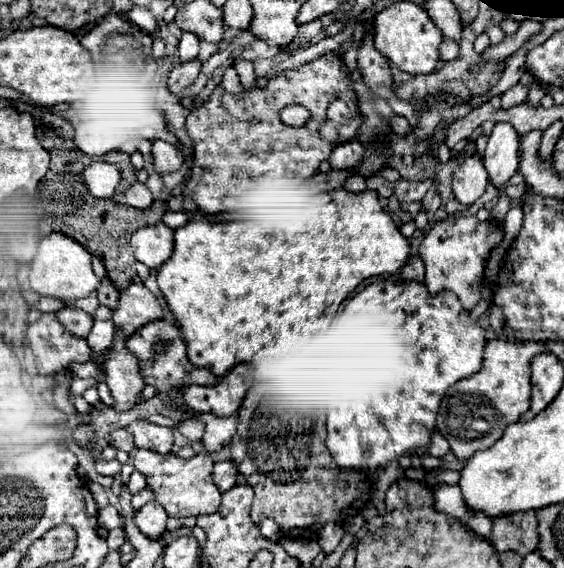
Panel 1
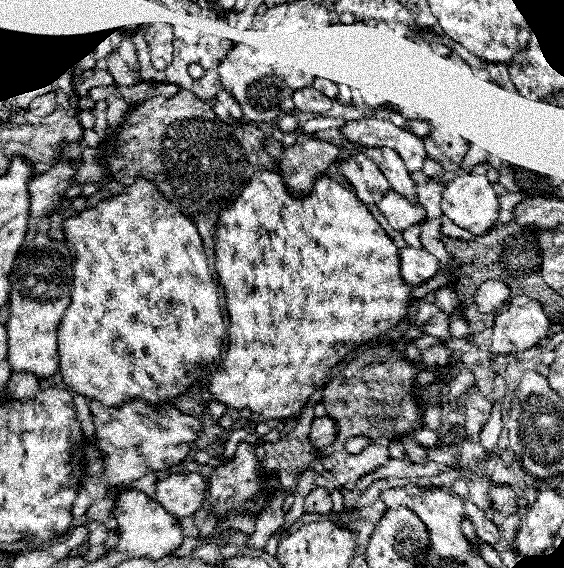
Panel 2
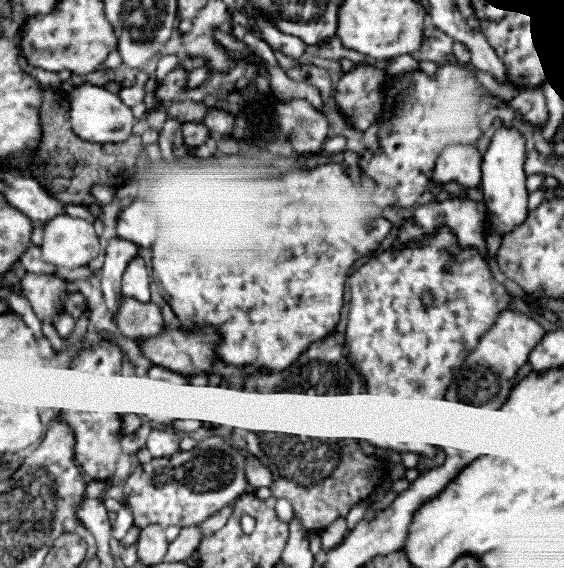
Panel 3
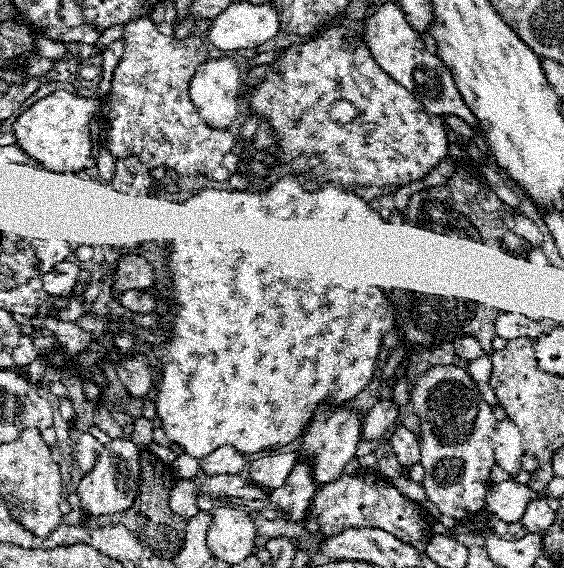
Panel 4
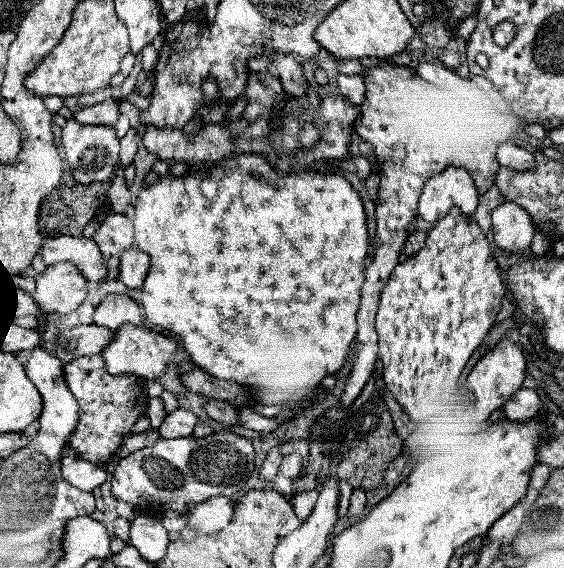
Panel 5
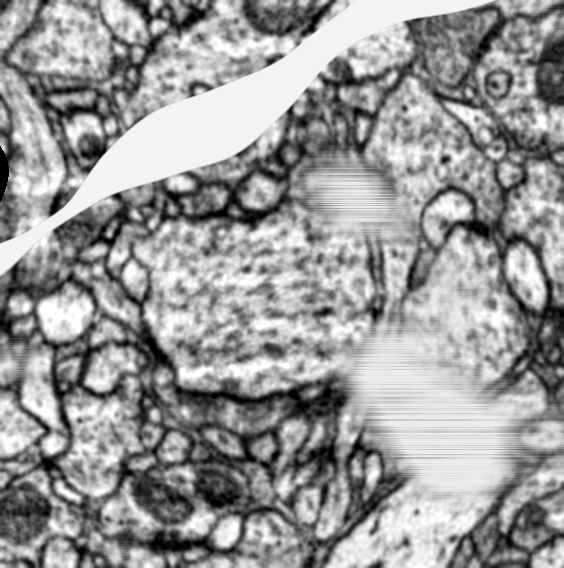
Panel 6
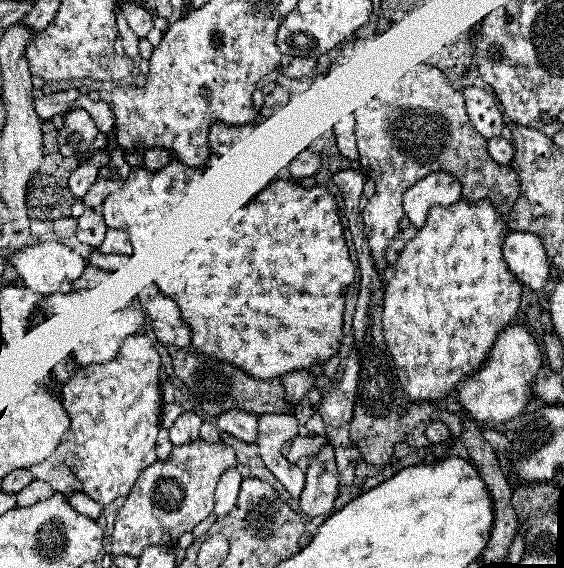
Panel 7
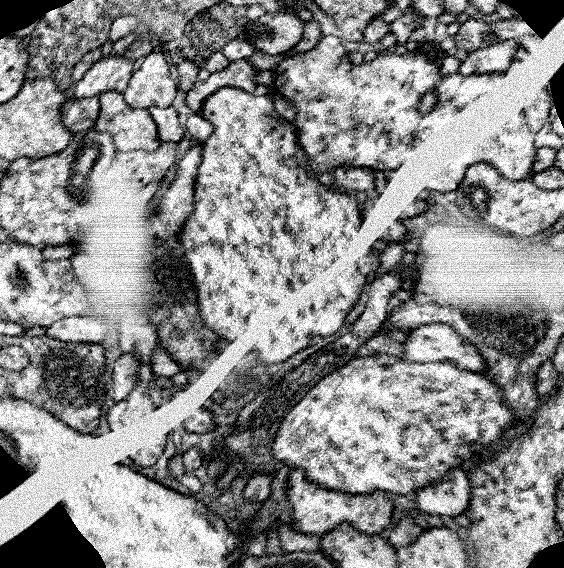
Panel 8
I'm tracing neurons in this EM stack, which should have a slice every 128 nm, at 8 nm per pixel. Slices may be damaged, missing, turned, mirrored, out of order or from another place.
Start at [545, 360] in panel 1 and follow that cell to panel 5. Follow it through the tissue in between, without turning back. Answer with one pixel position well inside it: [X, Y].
[526, 404]

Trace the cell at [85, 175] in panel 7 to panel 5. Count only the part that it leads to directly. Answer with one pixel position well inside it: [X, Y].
[129, 145]

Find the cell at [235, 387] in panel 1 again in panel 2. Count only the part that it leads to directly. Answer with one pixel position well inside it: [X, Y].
[299, 164]

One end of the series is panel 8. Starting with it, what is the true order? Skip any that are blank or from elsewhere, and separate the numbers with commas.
8, 7, 6, 5, 4, 3, 2, 1

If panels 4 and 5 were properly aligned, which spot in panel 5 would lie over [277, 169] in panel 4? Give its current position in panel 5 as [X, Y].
[389, 266]

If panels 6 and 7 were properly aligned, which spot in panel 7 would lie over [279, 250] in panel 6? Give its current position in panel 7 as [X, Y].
[266, 228]

